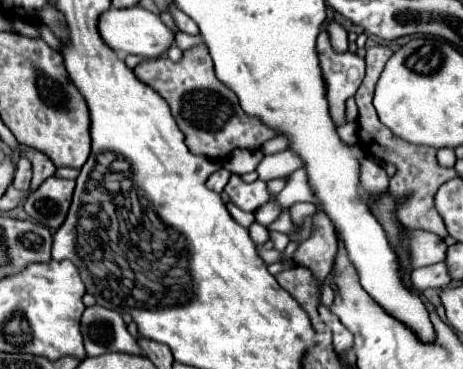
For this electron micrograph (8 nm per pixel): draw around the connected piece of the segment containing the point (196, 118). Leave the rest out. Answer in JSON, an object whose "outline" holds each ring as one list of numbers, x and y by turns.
{"outline":[[205,45,187,49,183,59,177,63,169,61,167,57,145,59,133,71,143,83,151,85,169,103,179,129,185,133,185,143,195,155,223,159,233,149,259,149,267,139,277,135,255,117,247,117,243,113,235,93,231,93,215,77,213,61]]}

